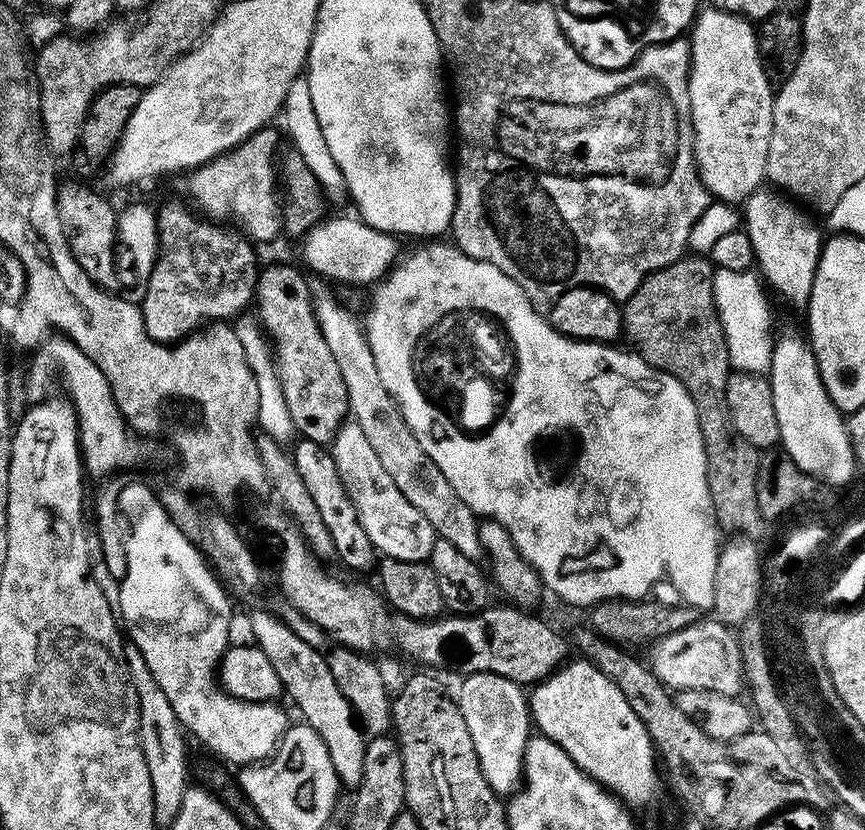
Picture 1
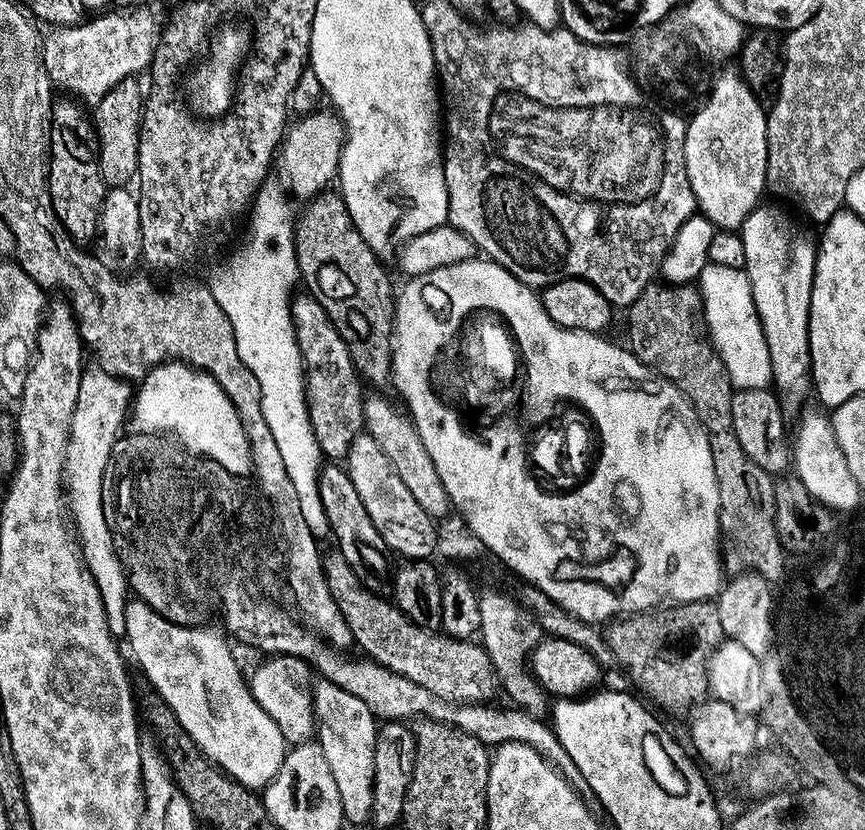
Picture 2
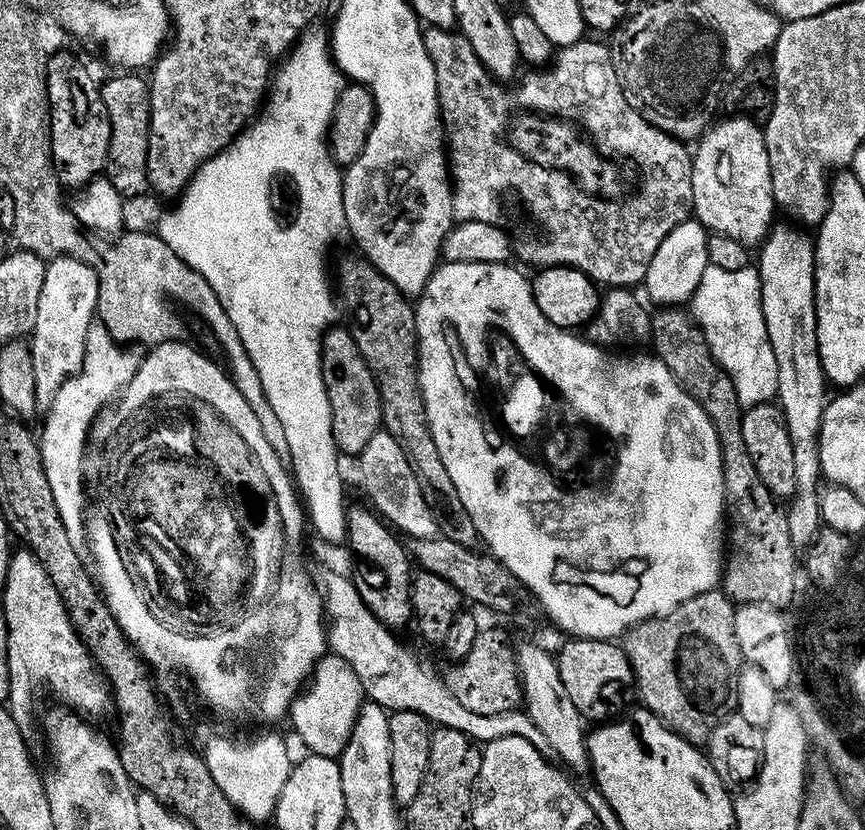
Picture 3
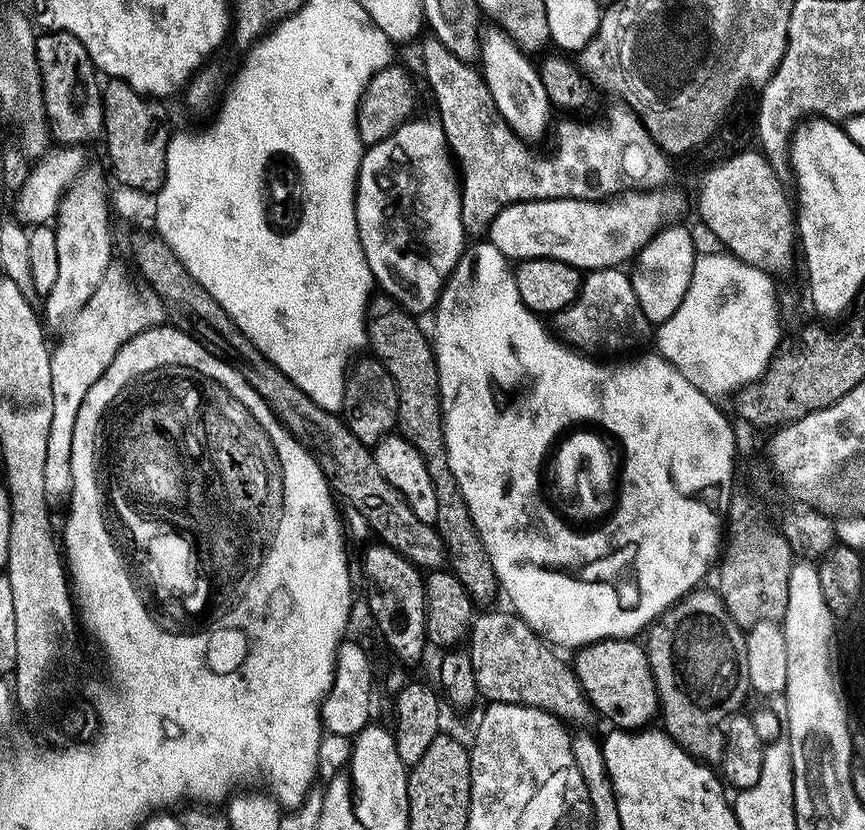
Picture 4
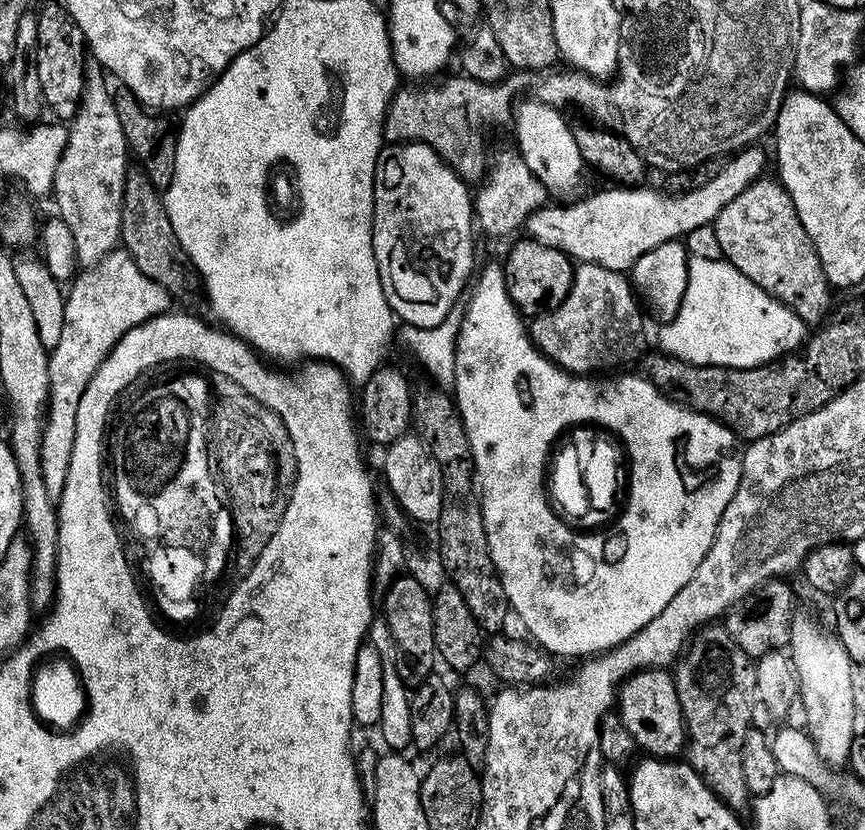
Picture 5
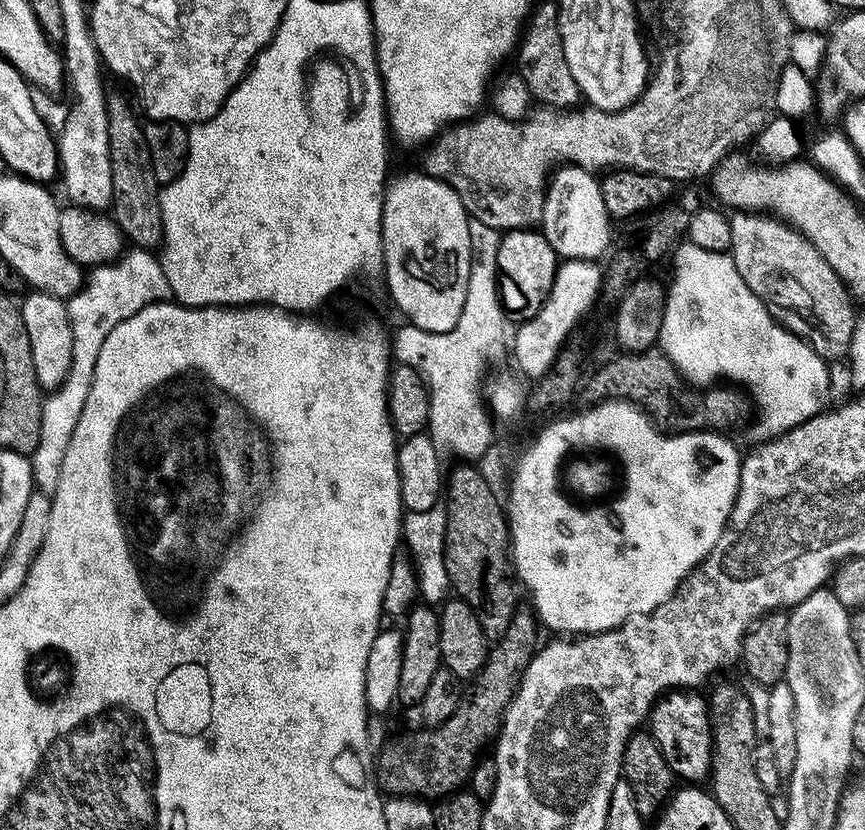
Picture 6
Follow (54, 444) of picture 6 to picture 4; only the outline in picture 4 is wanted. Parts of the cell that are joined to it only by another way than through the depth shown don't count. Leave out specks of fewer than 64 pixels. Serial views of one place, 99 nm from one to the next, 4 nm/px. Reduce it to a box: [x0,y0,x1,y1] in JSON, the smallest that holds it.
[46,266,166,505]

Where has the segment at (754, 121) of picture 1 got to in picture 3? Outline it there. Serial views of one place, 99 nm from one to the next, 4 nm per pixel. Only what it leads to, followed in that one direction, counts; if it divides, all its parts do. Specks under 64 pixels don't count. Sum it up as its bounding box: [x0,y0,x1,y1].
[690,114,778,246]

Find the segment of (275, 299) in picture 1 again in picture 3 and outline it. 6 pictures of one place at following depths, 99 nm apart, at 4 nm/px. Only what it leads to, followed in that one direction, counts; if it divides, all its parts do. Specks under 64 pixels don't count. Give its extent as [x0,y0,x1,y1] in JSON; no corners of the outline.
[320,327,384,458]

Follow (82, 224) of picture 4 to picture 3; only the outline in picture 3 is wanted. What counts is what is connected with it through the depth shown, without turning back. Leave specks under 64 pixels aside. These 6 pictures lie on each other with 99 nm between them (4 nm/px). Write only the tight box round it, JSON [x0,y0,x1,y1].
[30,254,100,405]

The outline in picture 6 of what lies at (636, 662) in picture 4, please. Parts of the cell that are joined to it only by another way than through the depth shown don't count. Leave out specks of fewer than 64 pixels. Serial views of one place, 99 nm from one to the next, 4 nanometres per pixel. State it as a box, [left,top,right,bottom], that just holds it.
[646,690,712,782]

